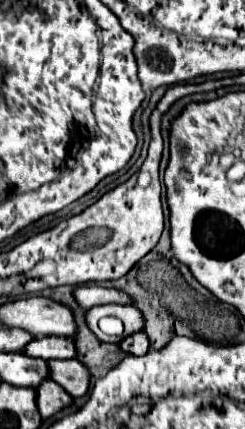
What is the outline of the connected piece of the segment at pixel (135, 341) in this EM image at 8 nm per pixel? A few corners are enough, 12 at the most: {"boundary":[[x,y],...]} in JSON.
{"boundary":[[144,331],[124,337],[120,347],[130,355],[150,349]]}

